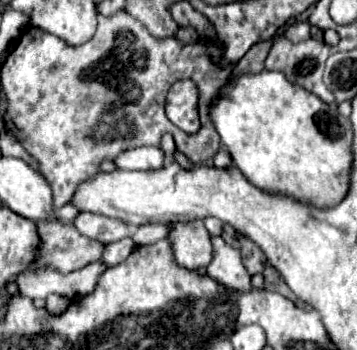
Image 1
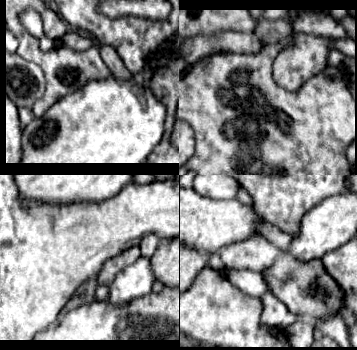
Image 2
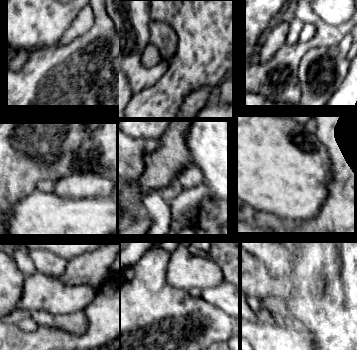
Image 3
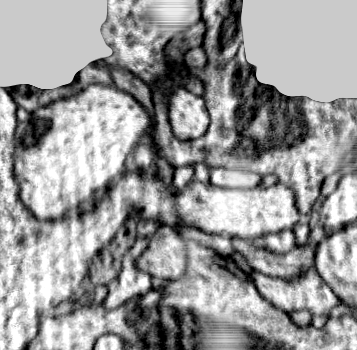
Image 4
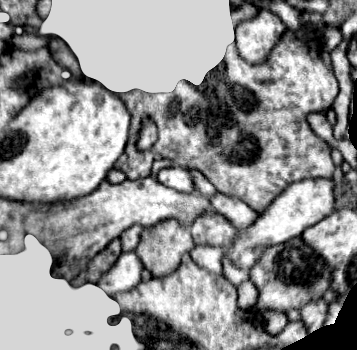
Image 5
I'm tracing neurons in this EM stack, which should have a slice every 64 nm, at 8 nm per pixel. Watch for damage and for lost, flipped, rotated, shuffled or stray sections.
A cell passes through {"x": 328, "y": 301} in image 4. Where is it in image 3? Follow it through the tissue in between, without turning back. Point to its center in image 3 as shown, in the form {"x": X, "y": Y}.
{"x": 43, "y": 294}

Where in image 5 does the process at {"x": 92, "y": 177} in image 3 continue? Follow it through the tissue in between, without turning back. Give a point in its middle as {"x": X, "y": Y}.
{"x": 177, "y": 179}

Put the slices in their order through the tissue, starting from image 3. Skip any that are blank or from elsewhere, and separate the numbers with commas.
3, 4, 1, 2, 5

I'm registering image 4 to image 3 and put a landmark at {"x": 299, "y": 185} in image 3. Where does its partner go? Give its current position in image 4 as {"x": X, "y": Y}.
{"x": 41, "y": 184}

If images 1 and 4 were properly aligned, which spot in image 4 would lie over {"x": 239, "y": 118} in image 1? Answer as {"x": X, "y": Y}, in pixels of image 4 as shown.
{"x": 133, "y": 117}

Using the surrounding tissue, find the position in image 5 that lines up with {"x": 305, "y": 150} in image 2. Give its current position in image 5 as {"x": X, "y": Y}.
{"x": 270, "y": 125}

